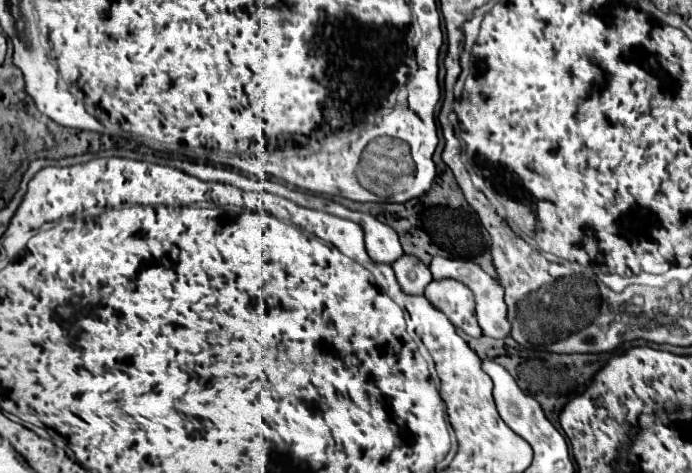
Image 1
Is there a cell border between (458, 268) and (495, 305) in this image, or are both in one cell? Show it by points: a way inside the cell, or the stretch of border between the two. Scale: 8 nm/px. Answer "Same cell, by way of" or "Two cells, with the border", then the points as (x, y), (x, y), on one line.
Same cell, by way of (484, 279)

